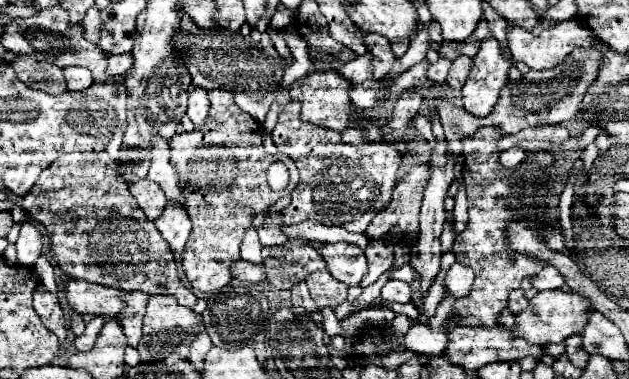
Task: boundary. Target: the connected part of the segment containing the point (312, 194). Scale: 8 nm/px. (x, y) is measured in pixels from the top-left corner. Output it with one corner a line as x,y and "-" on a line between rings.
290,101
280,113
278,123
272,131
278,153
292,157
300,169
300,183
292,191
292,203
282,211
284,223
292,225
312,219
344,227
352,233
364,233
374,215
390,203
404,155
388,143
364,143
364,147
356,147
342,141
326,141
324,135
334,135
334,131
304,123
300,119
300,103

